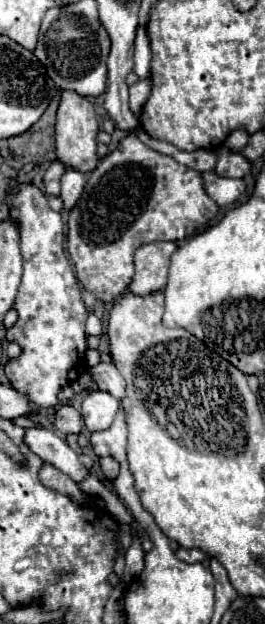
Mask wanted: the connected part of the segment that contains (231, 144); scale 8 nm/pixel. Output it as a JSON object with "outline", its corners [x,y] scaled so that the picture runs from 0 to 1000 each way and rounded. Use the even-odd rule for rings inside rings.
{"outline":[[[894,208],[894,212],[872,212],[872,215],[857,218],[857,224],[849,224],[849,234],[857,234],[864,240],[894,240],[894,244],[909,244],[909,240],[925,237],[932,224],[940,224],[940,215],[932,215],[932,212],[909,212],[909,208]]]}

